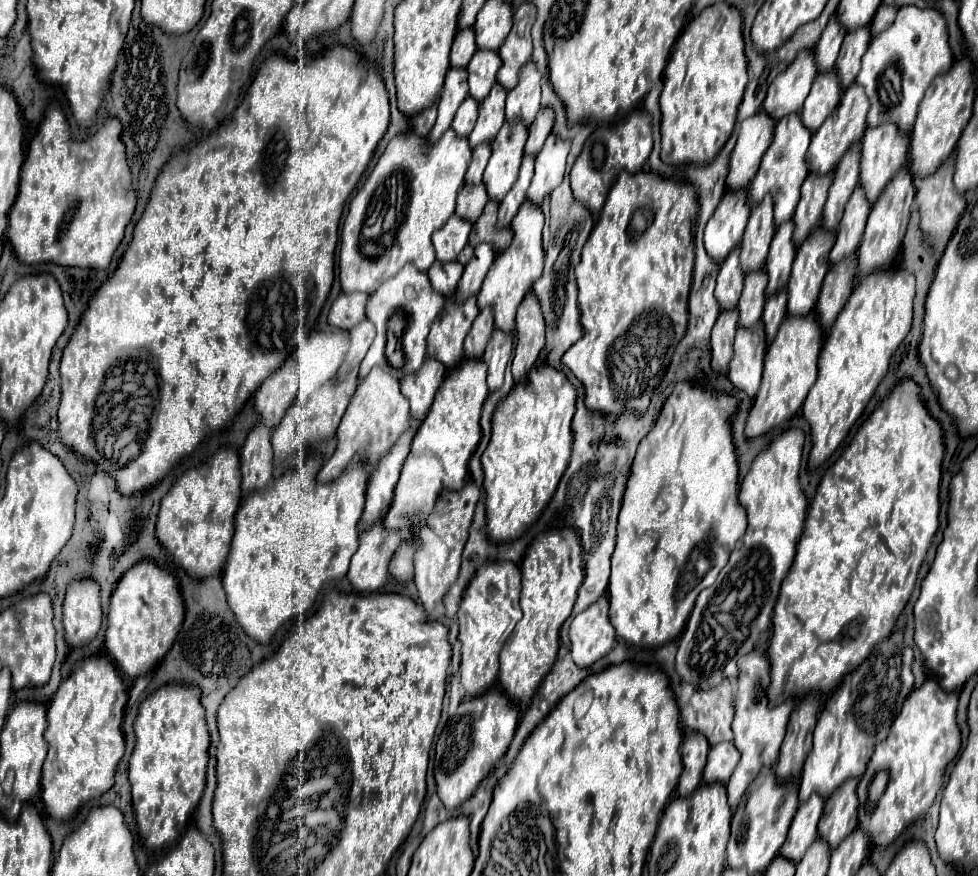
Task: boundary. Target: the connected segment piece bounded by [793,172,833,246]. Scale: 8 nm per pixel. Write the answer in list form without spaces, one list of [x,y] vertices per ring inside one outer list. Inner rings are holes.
[[[833,172],[827,176],[817,176],[809,174],[801,186],[801,200],[797,204],[793,222],[795,222],[795,232],[793,232],[793,242],[799,246],[809,232],[813,232],[813,226],[819,226],[821,212],[827,200],[827,190],[833,182]]]

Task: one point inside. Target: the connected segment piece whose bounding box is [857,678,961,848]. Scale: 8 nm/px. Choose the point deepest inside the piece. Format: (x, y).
(924, 738)

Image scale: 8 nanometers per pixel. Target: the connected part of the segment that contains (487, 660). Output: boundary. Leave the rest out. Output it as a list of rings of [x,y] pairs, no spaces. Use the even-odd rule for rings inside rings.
[[[487,562],[483,564],[475,578],[471,580],[465,596],[463,596],[463,602],[461,602],[461,608],[457,612],[457,618],[459,618],[459,640],[463,644],[461,648],[461,684],[465,688],[465,694],[469,698],[473,696],[479,696],[481,692],[489,690],[497,678],[497,672],[499,672],[499,652],[505,644],[505,640],[509,638],[509,634],[513,632],[515,624],[521,620],[523,612],[519,608],[519,592],[521,592],[521,574],[519,574],[519,568],[513,564],[513,562]],[[491,584],[497,588],[497,592],[491,592]]]

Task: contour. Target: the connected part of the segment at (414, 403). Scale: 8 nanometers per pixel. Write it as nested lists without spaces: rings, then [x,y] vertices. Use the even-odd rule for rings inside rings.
[[[427,358],[417,372],[406,374],[400,380],[401,394],[411,402],[411,414],[417,420],[427,416],[445,374],[447,368],[439,360]]]

